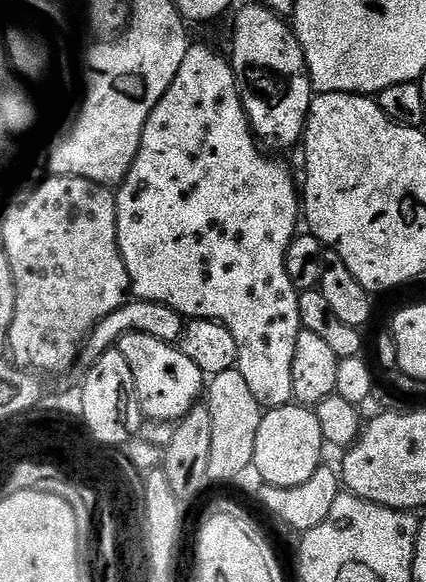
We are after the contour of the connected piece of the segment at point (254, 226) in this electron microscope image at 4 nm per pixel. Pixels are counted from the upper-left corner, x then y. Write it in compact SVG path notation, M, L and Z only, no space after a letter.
M189 44L186 59L182 59L182 67L178 67L178 75L174 83L170 83L170 91L162 95L158 107L150 115L148 125L144 129L144 141L140 145L140 153L132 172L122 182L116 193L116 214L118 215L118 247L122 259L126 263L130 289L141 301L162 303L180 313L186 319L220 321L227 327L234 341L238 344L240 374L245 376L250 391L264 410L277 409L291 404L293 395L293 361L294 348L300 334L302 323L298 310L300 293L290 283L290 275L286 271L286 251L292 238L297 236L296 224L302 221L302 197L298 192L298 181L280 161L271 161L269 154L258 144L258 138L252 131L252 125L240 101L240 87L236 83L236 73L232 70L232 62L227 56L215 53L208 45Z

